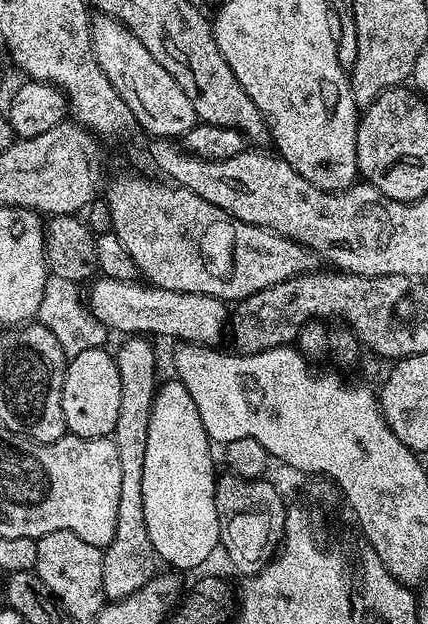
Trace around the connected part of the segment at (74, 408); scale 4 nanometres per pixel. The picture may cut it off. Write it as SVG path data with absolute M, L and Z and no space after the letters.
M105 346L87 349L69 357L64 373L64 389L62 390L62 408L66 430L76 437L85 439L105 439L113 436L116 429L116 417L120 417L120 369L117 358L107 352Z

